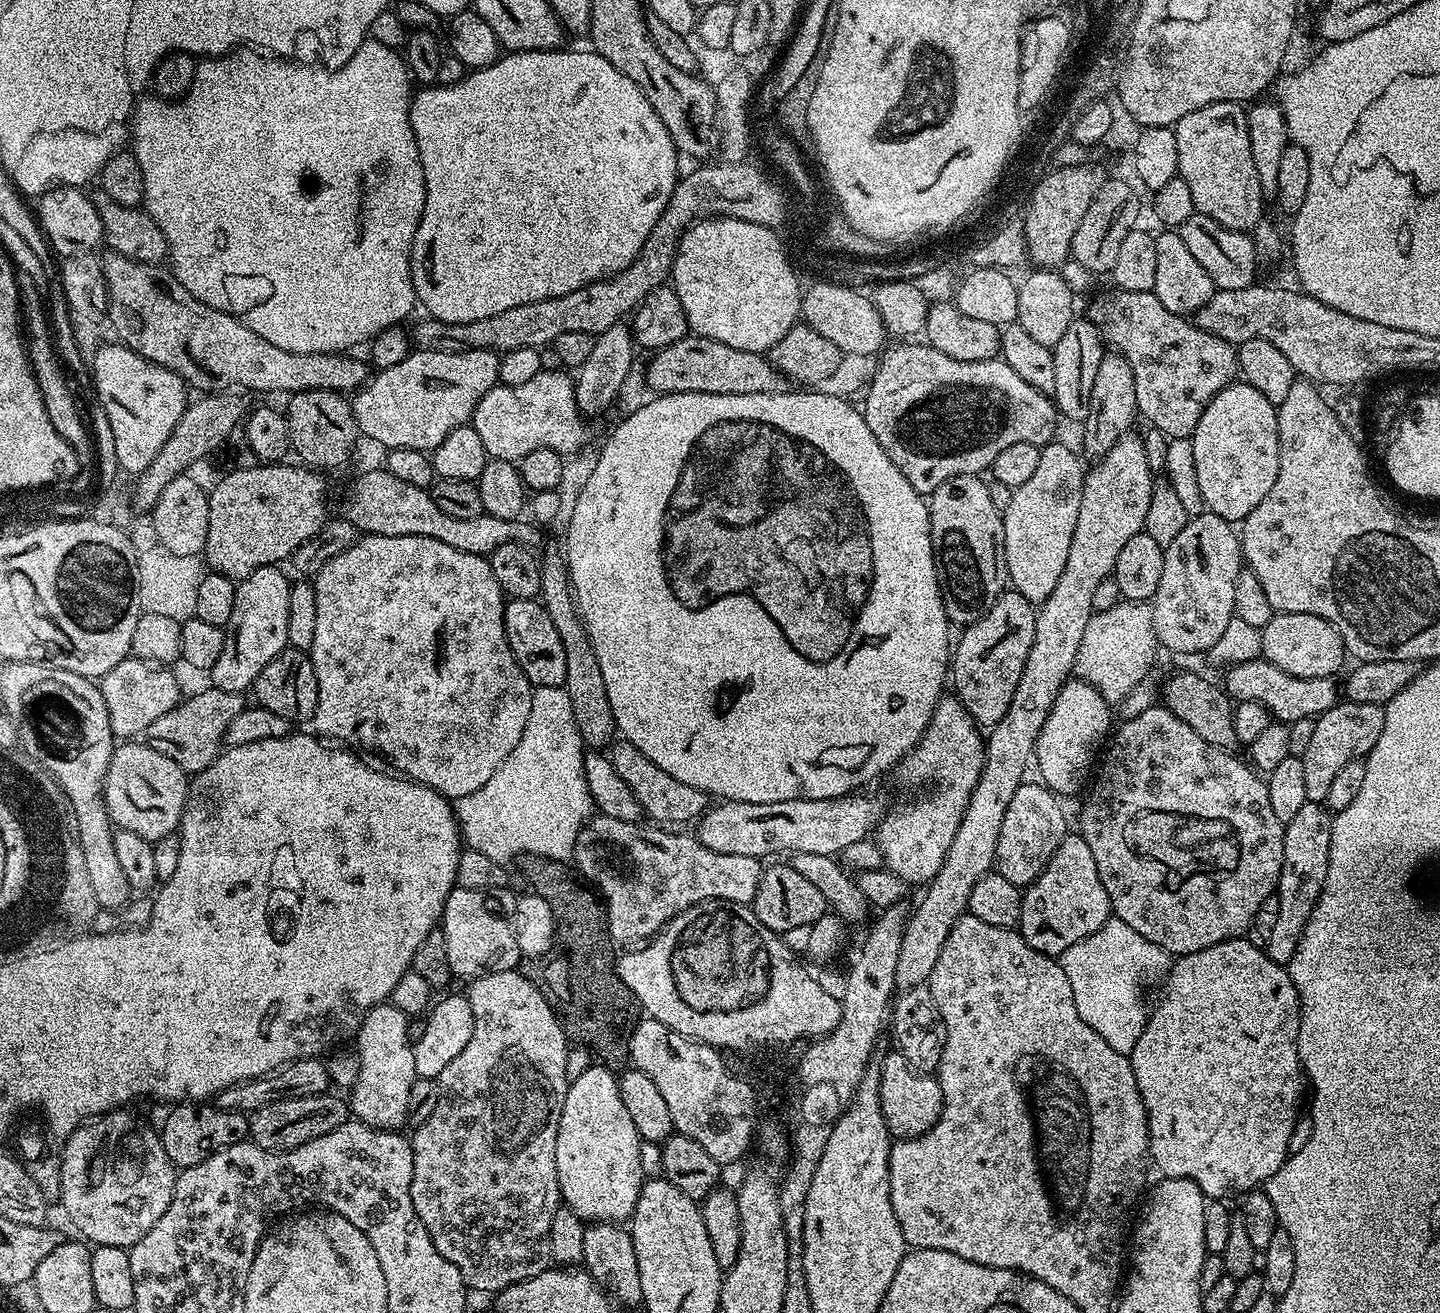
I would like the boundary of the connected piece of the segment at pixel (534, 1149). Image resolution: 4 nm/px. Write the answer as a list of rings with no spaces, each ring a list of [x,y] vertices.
[[[520,970],[486,974],[475,977],[466,989],[470,1002],[470,1010],[474,1010],[474,1034],[470,1034],[470,1042],[463,1048],[450,1066],[442,1070],[438,1077],[440,1093],[438,1103],[430,1113],[430,1118],[422,1122],[411,1133],[410,1143],[414,1158],[414,1174],[410,1182],[410,1198],[414,1202],[414,1210],[418,1218],[422,1218],[422,1226],[426,1226],[426,1234],[430,1234],[430,1242],[446,1258],[446,1262],[454,1262],[462,1274],[464,1283],[473,1293],[492,1292],[499,1294],[506,1286],[514,1286],[523,1280],[534,1278],[550,1267],[550,1222],[554,1222],[556,1209],[561,1207],[560,1187],[558,1186],[558,1166],[556,1165],[556,1143],[558,1142],[558,1122],[562,1118],[562,1106],[566,1102],[569,1079],[566,1074],[566,1058],[570,1051],[568,1035],[562,1030],[556,1012],[540,993],[535,979],[526,977]]]

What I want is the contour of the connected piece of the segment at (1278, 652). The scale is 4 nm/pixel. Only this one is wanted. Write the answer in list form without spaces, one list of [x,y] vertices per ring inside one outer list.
[[[1278,612],[1272,615],[1270,622],[1260,629],[1260,650],[1263,659],[1269,660],[1278,670],[1286,674],[1294,674],[1294,678],[1335,677],[1336,671],[1346,661],[1346,649],[1338,630],[1330,622],[1318,618],[1314,614],[1298,614],[1297,612]]]

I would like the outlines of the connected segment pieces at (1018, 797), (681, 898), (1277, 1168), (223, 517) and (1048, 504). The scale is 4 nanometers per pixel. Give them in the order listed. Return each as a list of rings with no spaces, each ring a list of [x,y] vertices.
[[[1025,782],[1018,786],[998,834],[995,871],[1000,872],[1006,882],[1014,882],[1017,886],[1027,886],[1040,877],[1054,850],[1058,850],[1070,832],[1068,816],[1056,793],[1044,787],[1043,783],[1035,783]]]
[[[599,814],[593,815],[592,819],[581,828],[578,838],[576,839],[576,845],[572,851],[572,856],[576,864],[574,868],[577,873],[595,891],[598,893],[599,899],[602,901],[602,907],[605,912],[608,913],[607,930],[608,935],[613,941],[619,942],[619,940],[640,940],[636,942],[644,942],[649,938],[657,935],[660,929],[668,925],[671,920],[677,916],[682,910],[686,910],[690,906],[694,906],[698,902],[703,900],[729,900],[735,904],[751,905],[754,894],[758,890],[758,882],[760,881],[760,873],[762,871],[762,864],[757,857],[743,856],[742,854],[718,854],[714,850],[710,850],[706,846],[702,846],[700,841],[696,839],[695,835],[688,834],[688,836],[679,836],[679,831],[665,830],[660,826],[648,826],[652,828],[643,828],[643,823],[640,822],[618,822],[618,818],[610,818],[609,816],[601,816]]]
[[[1241,938],[1239,940],[1227,940],[1226,942],[1218,942],[1214,946],[1210,946],[1206,950],[1198,950],[1194,954],[1186,954],[1179,957],[1169,967],[1168,975],[1163,981],[1162,987],[1164,987],[1164,993],[1160,996],[1160,1001],[1156,1004],[1156,1009],[1153,1007],[1148,1014],[1148,1021],[1144,1026],[1144,1033],[1142,1038],[1138,1038],[1138,1046],[1134,1046],[1134,1050],[1131,1054],[1132,1069],[1134,1070],[1134,1078],[1138,1082],[1138,1094],[1142,1094],[1142,1102],[1146,1106],[1146,1114],[1148,1115],[1148,1155],[1151,1163],[1156,1163],[1156,1168],[1161,1173],[1161,1177],[1169,1180],[1189,1180],[1194,1182],[1197,1188],[1202,1190],[1202,1194],[1212,1202],[1224,1202],[1229,1198],[1227,1196],[1233,1196],[1233,1198],[1239,1198],[1246,1192],[1259,1189],[1261,1186],[1267,1185],[1268,1181],[1273,1179],[1282,1171],[1286,1161],[1289,1159],[1290,1151],[1288,1147],[1292,1144],[1292,1135],[1296,1132],[1296,1115],[1300,1112],[1300,1099],[1303,1098],[1304,1092],[1306,1096],[1306,1073],[1303,1068],[1300,1067],[1300,1055],[1298,1054],[1298,1046],[1296,1045],[1296,1039],[1298,1038],[1298,1030],[1300,1029],[1300,999],[1296,993],[1296,987],[1294,982],[1290,978],[1287,967],[1278,962],[1274,962],[1269,956],[1267,951],[1263,947],[1260,948],[1256,944],[1251,944],[1248,938]]]
[[[260,462],[257,468],[236,468],[210,488],[210,530],[206,530],[202,556],[211,571],[239,582],[262,566],[295,557],[307,540],[324,529],[330,519],[327,482],[315,468],[288,463]]]
[[[1059,442],[1043,445],[1034,475],[1012,489],[1010,502],[1002,509],[1006,580],[1033,606],[1050,598],[1058,578],[1062,578],[1070,554],[1070,538],[1074,538],[1074,526],[1078,526],[1085,475],[1086,464],[1076,457],[1074,449]]]

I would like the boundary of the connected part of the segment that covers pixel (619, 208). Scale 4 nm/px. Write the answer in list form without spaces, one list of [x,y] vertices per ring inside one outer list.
[[[585,50],[585,52],[564,51],[508,52],[501,55],[500,59],[490,66],[469,71],[458,82],[421,87],[409,103],[410,126],[414,130],[414,138],[418,142],[418,154],[422,162],[422,174],[426,186],[426,202],[412,243],[410,270],[412,271],[412,289],[416,292],[419,307],[421,309],[424,307],[428,311],[425,313],[431,319],[442,322],[478,322],[478,318],[491,318],[493,314],[502,314],[502,310],[510,310],[510,306],[526,306],[530,302],[542,302],[546,298],[558,298],[562,294],[570,294],[570,290],[578,290],[584,284],[593,284],[596,280],[606,280],[636,260],[642,250],[642,242],[646,242],[646,234],[650,234],[650,230],[654,230],[654,222],[658,222],[662,210],[666,210],[666,206],[670,202],[672,191],[676,189],[678,179],[678,171],[676,172],[678,153],[666,126],[662,126],[662,118],[658,118],[658,114],[654,114],[654,106],[650,106],[650,102],[646,102],[642,90],[638,90],[638,86],[634,86],[634,82],[630,82],[630,78],[626,78],[622,74],[622,70],[610,66],[610,62],[606,62],[606,58],[602,58],[598,53],[591,50]]]

